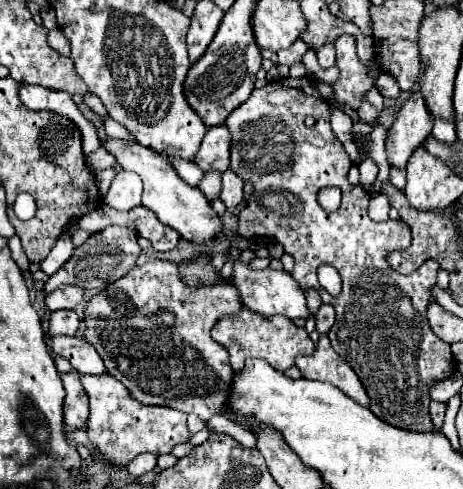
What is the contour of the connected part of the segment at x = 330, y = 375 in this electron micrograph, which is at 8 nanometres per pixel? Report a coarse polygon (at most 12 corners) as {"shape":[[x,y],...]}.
{"shape":[[328,336],[296,368],[308,380],[334,384],[368,406],[356,372],[336,356]]}

